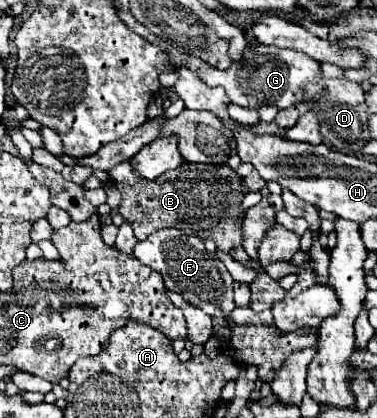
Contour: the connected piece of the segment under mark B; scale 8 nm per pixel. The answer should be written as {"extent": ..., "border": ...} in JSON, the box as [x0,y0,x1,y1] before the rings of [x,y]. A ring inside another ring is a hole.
{"extent":[109,161,245,253],"border":[[[125,161],[115,165],[109,171],[109,177],[123,197],[119,213],[133,227],[137,239],[145,239],[157,229],[174,227],[201,239],[213,239],[225,253],[229,253],[233,245],[241,243],[241,223],[245,217],[245,211],[241,209],[241,179],[229,165],[217,167],[185,163],[169,173],[163,173],[155,181],[147,181],[137,177],[131,163]]]}

